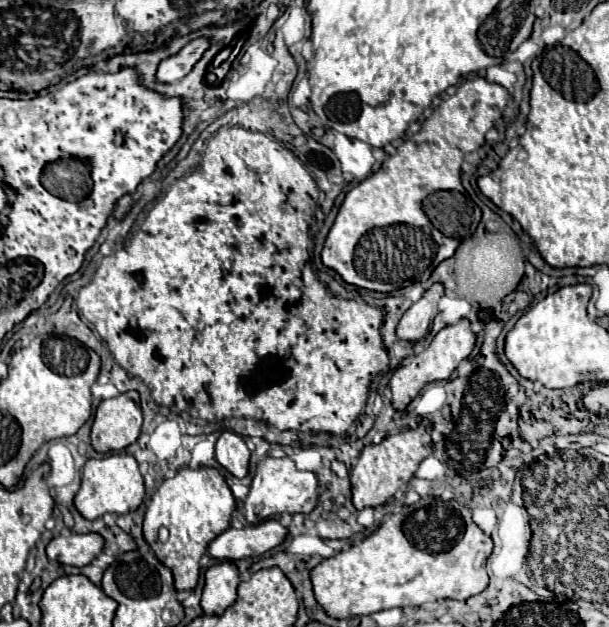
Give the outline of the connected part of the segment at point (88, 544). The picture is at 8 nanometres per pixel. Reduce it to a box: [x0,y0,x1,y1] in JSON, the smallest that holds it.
[47,531,105,566]

